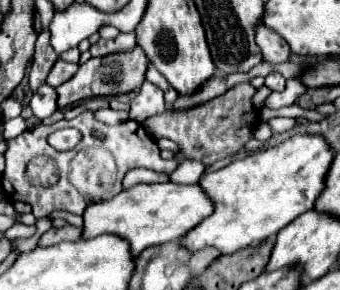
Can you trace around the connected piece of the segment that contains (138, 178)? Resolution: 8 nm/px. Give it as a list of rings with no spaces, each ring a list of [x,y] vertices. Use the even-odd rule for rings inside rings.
[[[130,170],[122,180],[122,188],[128,190],[136,184],[154,184],[154,182],[168,182],[168,174],[158,174],[152,170]]]

